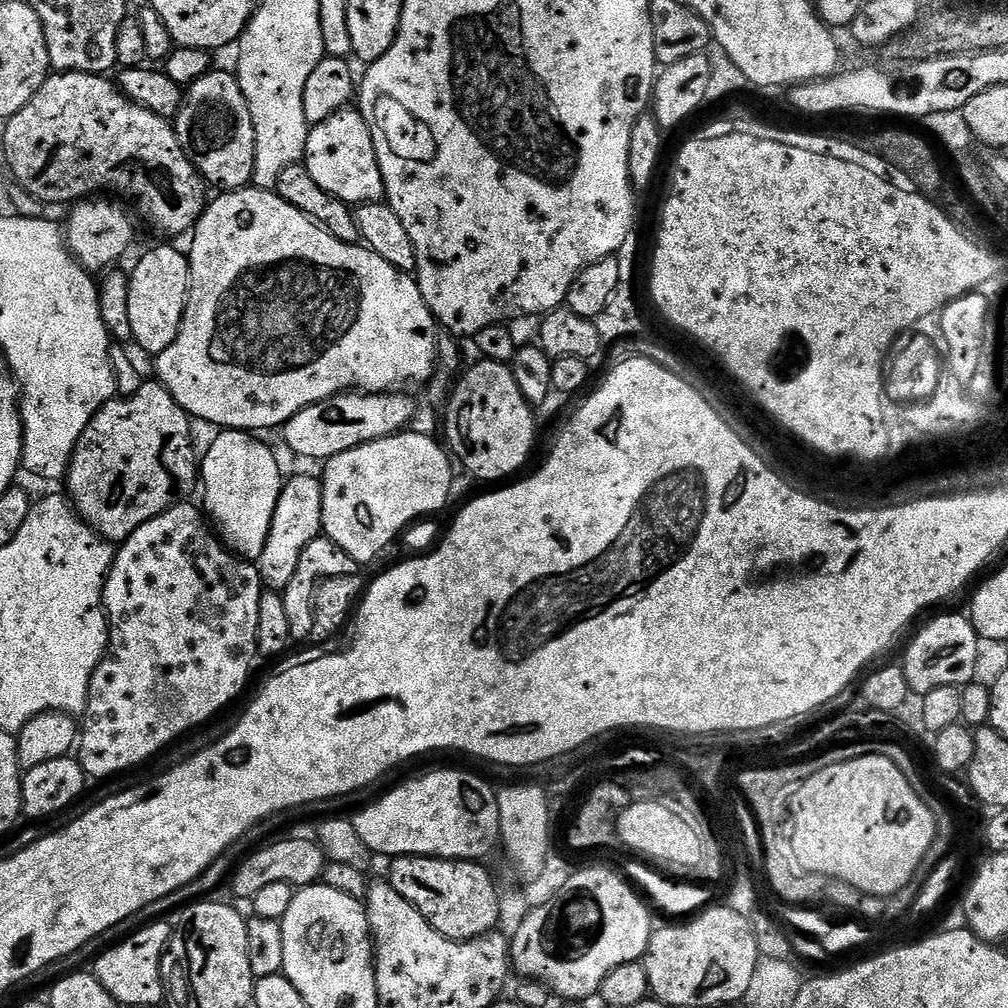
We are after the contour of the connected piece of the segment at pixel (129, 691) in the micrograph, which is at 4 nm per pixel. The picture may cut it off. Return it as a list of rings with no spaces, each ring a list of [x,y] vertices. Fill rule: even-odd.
[[[177,502],[162,514],[150,518],[130,538],[119,545],[113,555],[112,566],[108,570],[108,577],[104,579],[104,610],[108,618],[108,651],[104,659],[94,670],[90,678],[88,704],[82,713],[82,723],[78,728],[78,759],[85,777],[116,776],[127,768],[136,768],[147,762],[151,756],[156,756],[167,744],[175,742],[179,736],[187,734],[191,728],[207,722],[211,716],[216,716],[244,687],[248,684],[248,667],[252,659],[257,659],[258,649],[258,606],[262,595],[260,583],[260,569],[255,563],[240,559],[233,554],[214,535],[205,513],[196,509],[188,502]]]

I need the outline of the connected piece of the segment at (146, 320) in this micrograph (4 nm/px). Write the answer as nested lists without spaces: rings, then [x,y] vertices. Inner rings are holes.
[[[152,248],[133,268],[128,277],[130,294],[130,330],[132,340],[152,358],[159,356],[178,334],[188,305],[190,260],[176,248]]]

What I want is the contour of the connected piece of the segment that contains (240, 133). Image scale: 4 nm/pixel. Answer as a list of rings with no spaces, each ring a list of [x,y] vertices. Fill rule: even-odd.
[[[210,70],[187,85],[174,121],[176,137],[196,171],[216,190],[235,192],[252,184],[254,174],[254,122],[242,86],[231,71]]]

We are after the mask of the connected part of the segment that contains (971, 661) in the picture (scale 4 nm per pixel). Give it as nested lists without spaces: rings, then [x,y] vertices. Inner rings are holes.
[[[940,616],[932,620],[912,640],[902,667],[913,693],[923,694],[938,686],[954,686],[973,683],[977,679],[976,667],[980,664],[982,641],[974,630],[971,619],[964,616]]]

